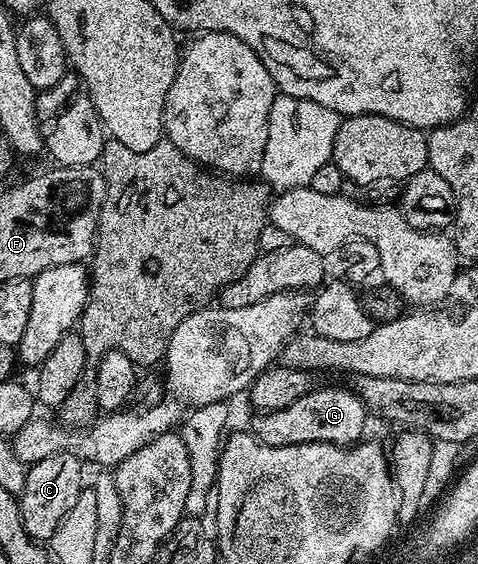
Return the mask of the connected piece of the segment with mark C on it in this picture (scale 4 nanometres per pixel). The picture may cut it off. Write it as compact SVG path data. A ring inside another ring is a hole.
M73 454L46 456L46 460L38 460L27 467L25 486L19 492L18 501L24 531L29 538L44 544L58 532L58 524L66 520L66 512L74 508L74 500L78 500L81 490L85 489L83 468L81 459Z

